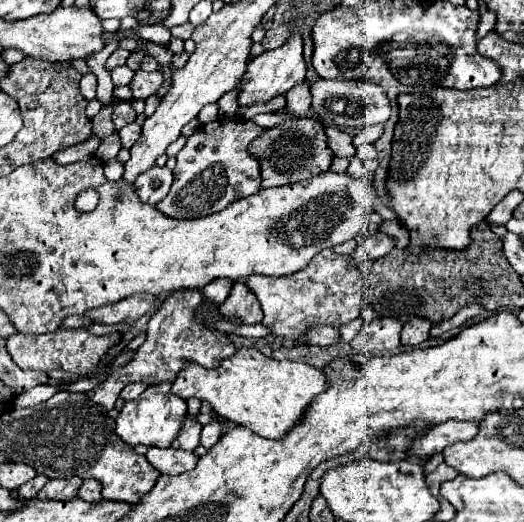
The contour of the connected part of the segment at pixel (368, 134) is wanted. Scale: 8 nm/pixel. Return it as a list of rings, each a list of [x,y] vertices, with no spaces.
[[[381,123],[381,125],[371,125],[371,127],[361,129],[361,133],[353,139],[353,145],[355,145],[355,147],[359,147],[359,145],[375,143],[375,141],[383,135],[383,129],[385,129],[385,123]]]

